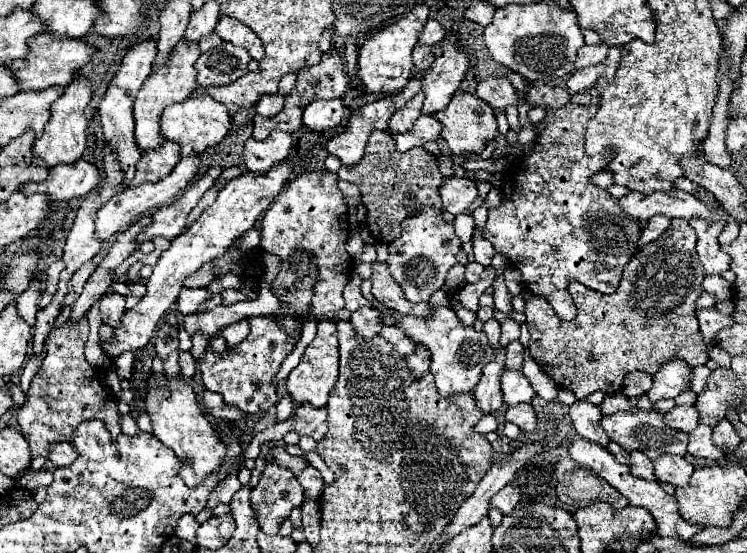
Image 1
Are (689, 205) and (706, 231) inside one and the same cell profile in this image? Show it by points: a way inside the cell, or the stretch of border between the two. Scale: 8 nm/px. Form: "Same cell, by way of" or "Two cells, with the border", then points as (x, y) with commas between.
Two cells, with the border (688, 221), (691, 220), (691, 218), (699, 217), (713, 222), (724, 220), (728, 223)

